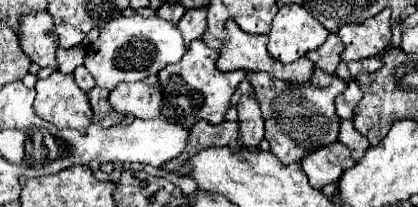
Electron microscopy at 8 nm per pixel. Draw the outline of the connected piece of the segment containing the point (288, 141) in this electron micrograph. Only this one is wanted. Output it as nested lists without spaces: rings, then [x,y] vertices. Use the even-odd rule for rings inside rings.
[[[314,70],[314,82],[308,82],[308,86],[300,86],[296,90],[282,80],[270,78],[266,72],[248,74],[248,80],[256,92],[256,100],[262,110],[270,152],[282,164],[302,162],[310,152],[338,140],[340,118],[336,116],[334,98],[346,90],[346,84],[348,84],[346,80],[338,78],[336,74],[328,74],[324,70]],[[284,92],[290,92],[292,98],[276,98],[278,94],[284,94]]]

